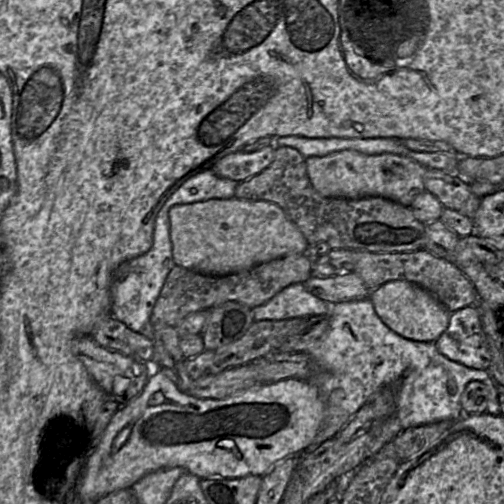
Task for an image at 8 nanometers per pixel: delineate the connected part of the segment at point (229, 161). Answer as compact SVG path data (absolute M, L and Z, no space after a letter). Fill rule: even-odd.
M264 146L256 151L239 150L218 160L211 170L219 177L243 182L263 170L274 159L275 146Z

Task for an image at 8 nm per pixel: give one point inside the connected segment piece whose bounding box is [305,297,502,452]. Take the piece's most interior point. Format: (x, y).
(360, 355)

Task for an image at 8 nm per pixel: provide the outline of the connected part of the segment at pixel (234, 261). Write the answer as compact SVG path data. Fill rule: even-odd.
M236 198L180 204L169 211L175 265L210 276L226 276L278 258L308 253L309 244L276 204Z

